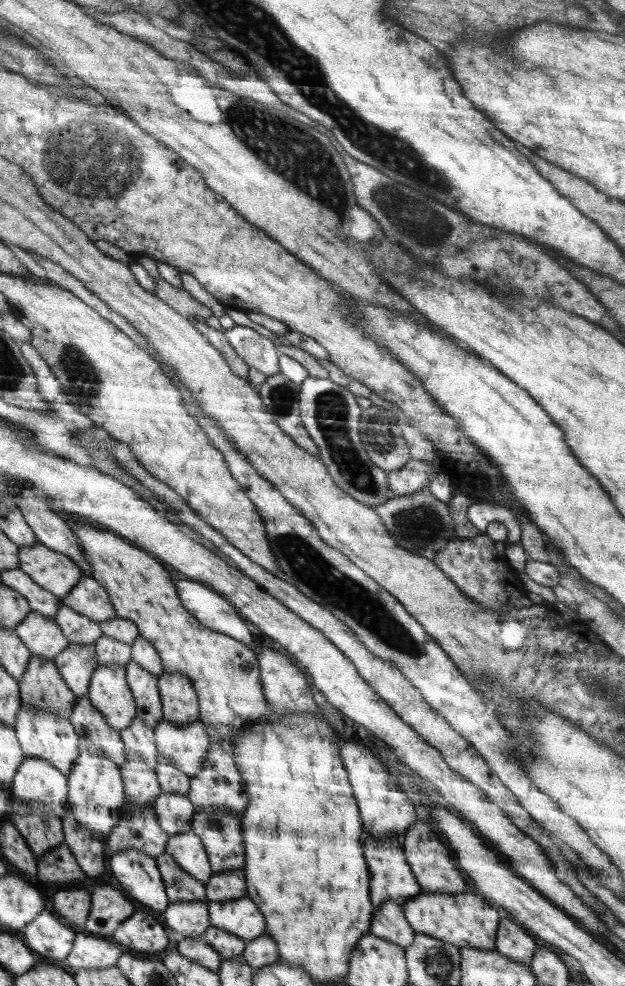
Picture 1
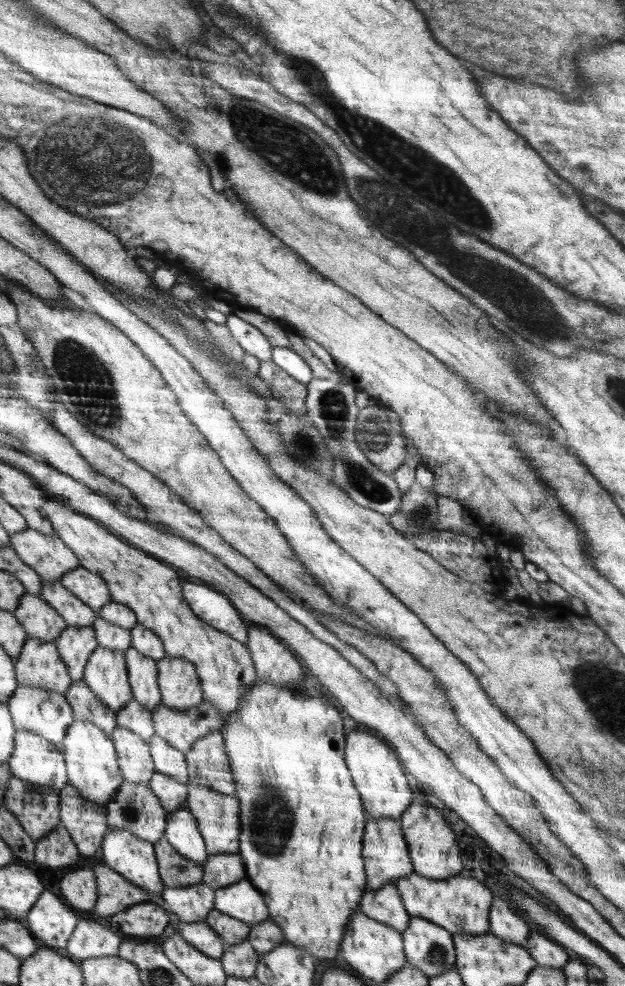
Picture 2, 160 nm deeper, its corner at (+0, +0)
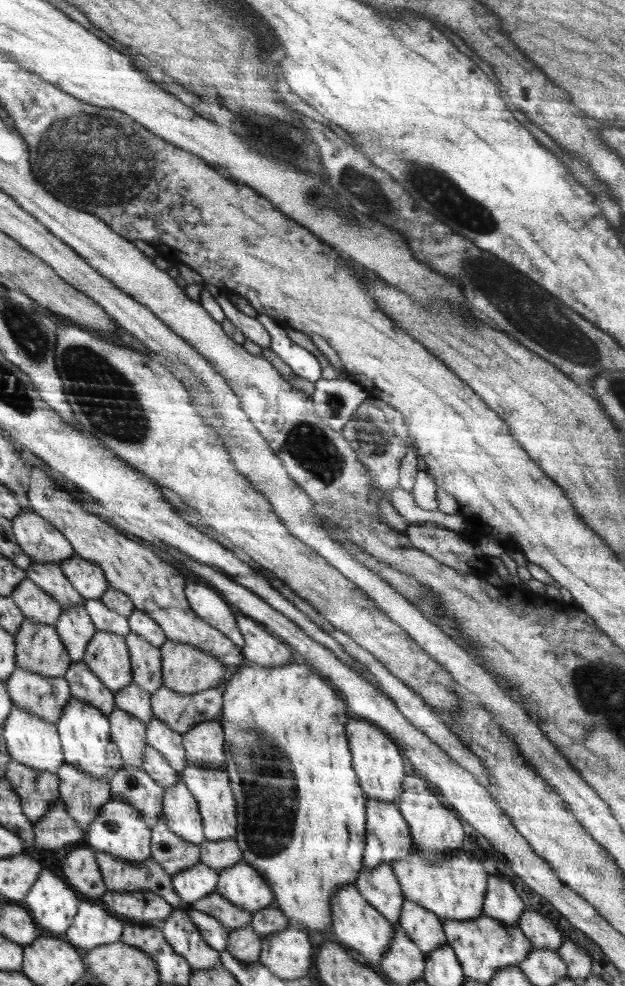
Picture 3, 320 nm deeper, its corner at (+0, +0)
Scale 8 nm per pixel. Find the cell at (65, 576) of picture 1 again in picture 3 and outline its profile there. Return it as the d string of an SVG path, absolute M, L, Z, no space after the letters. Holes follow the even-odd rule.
M20 511L11 524L18 546L33 562L59 565L75 555L71 542L34 511Z

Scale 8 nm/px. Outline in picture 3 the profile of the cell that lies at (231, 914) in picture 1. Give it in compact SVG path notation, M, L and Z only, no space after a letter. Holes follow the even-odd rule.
M244 859L221 870L218 876L216 891L232 904L250 911L251 914L272 906L275 892L272 885L267 877Z

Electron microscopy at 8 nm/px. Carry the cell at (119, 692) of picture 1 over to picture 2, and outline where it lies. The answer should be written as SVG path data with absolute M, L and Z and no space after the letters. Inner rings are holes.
M96 648L83 676L94 694L115 713L123 710L134 698L127 670L126 652Z

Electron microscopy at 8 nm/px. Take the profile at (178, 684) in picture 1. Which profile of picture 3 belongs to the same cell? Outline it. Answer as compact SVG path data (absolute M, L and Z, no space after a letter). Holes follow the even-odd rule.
M166 641L160 648L163 653L163 686L183 695L194 695L219 686L224 678L225 669L220 660L199 648L186 643Z

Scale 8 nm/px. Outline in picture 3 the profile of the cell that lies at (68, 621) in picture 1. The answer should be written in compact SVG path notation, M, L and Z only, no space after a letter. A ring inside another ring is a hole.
M33 562L26 570L27 579L35 582L48 596L52 596L62 607L78 607L86 600L64 576L63 569L54 564Z

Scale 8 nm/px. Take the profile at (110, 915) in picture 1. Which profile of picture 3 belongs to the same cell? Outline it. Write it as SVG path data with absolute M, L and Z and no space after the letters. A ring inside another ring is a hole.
M102 851L97 857L108 891L152 891L174 908L188 906L175 891L171 876L151 856L140 864L120 860Z

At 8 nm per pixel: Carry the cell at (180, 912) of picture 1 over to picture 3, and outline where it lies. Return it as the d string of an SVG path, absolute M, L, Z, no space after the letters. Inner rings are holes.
M201 860L198 866L179 872L171 877L171 880L174 882L175 891L191 906L193 902L217 890L218 877L218 873Z

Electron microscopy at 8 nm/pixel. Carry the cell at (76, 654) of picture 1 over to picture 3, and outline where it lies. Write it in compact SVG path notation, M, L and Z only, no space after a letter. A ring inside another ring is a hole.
M80 603L78 607L63 609L63 614L54 625L58 630L60 640L67 647L71 662L75 665L83 661L88 644L98 630L91 620L85 603Z

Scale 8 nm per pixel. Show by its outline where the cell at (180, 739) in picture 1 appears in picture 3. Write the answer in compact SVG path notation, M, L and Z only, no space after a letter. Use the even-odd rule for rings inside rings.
M160 687L151 694L151 709L154 718L184 735L198 724L221 716L223 692L214 687L194 695L183 695L171 688Z

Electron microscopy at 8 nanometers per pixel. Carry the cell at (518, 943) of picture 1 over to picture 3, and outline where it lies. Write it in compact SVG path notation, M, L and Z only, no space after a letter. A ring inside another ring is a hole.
M491 875L483 914L507 925L516 925L526 905L508 880Z

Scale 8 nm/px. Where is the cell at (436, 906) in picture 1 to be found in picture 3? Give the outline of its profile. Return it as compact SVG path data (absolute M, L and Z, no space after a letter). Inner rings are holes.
M412 846L410 855L396 859L390 864L397 876L401 891L406 899L436 913L441 920L474 920L483 914L485 902L486 872L480 860L476 860L467 850L456 851L443 861L429 861Z

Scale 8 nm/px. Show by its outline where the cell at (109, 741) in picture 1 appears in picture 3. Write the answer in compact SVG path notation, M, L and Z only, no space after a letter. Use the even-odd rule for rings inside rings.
M82 661L73 664L63 676L70 685L71 696L99 708L107 717L115 709L115 696Z

